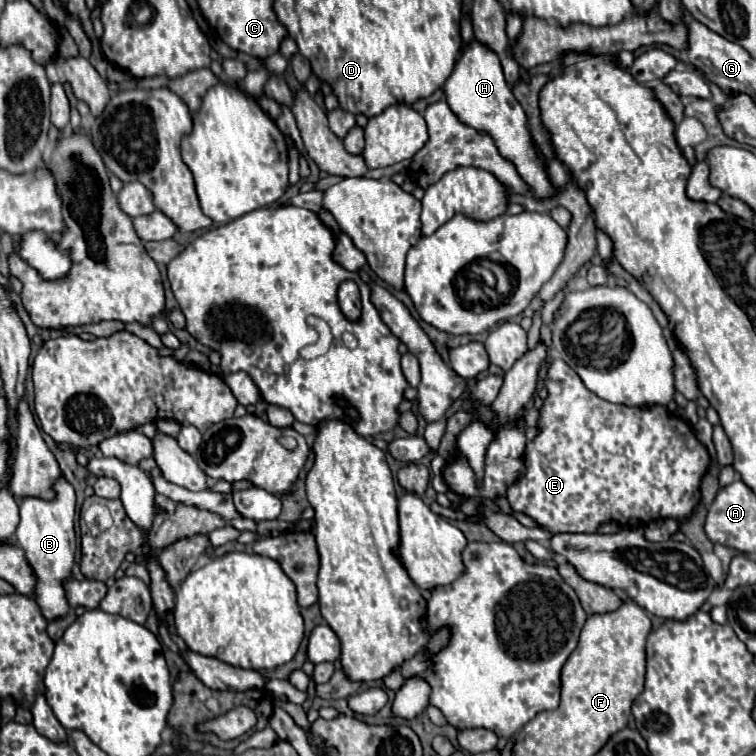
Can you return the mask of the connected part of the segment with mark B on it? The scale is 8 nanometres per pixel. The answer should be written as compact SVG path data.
M59 475L51 489L57 493L55 499L47 501L41 497L23 497L19 503L21 521L15 531L15 541L23 547L27 561L31 567L35 567L35 575L39 575L39 591L35 591L35 601L41 607L43 615L51 621L55 617L63 617L69 607L67 599L63 595L63 579L71 577L71 567L75 559L75 489L65 479L65 475Z

